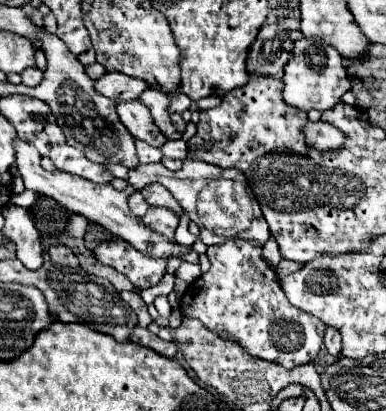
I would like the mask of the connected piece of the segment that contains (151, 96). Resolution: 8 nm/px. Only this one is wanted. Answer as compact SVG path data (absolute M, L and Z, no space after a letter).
M148 88L146 92L142 92L142 96L138 100L148 106L156 126L168 136L169 140L181 139L182 133L176 130L168 111L168 108L170 108L168 94L162 94L162 90Z

